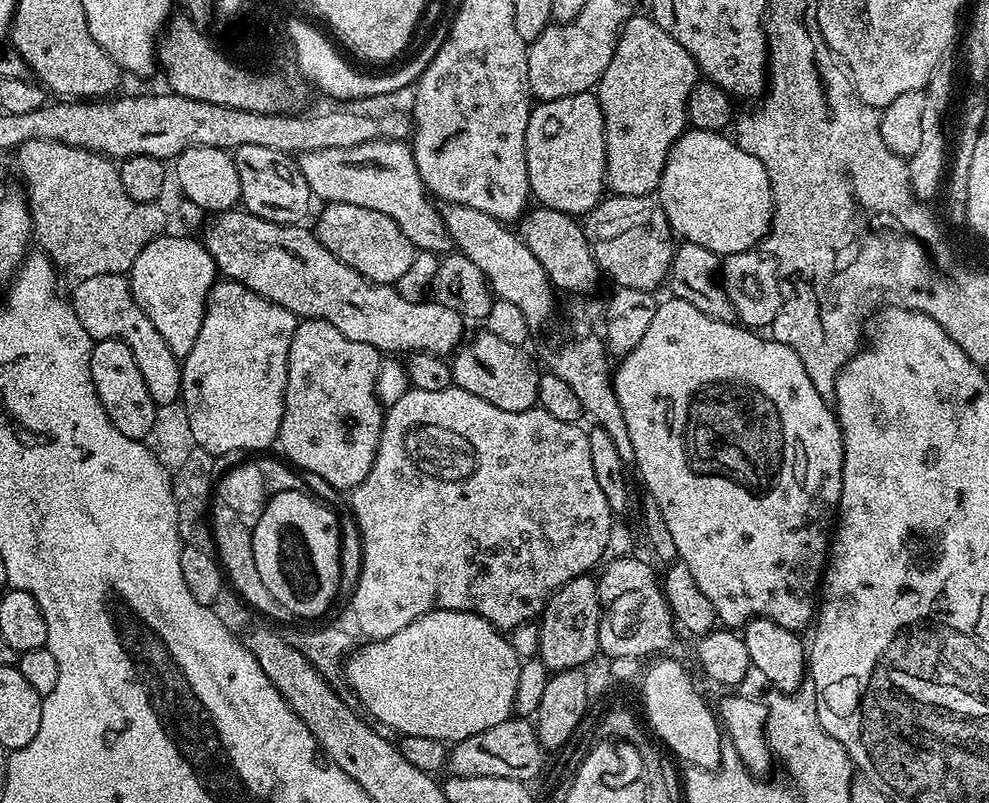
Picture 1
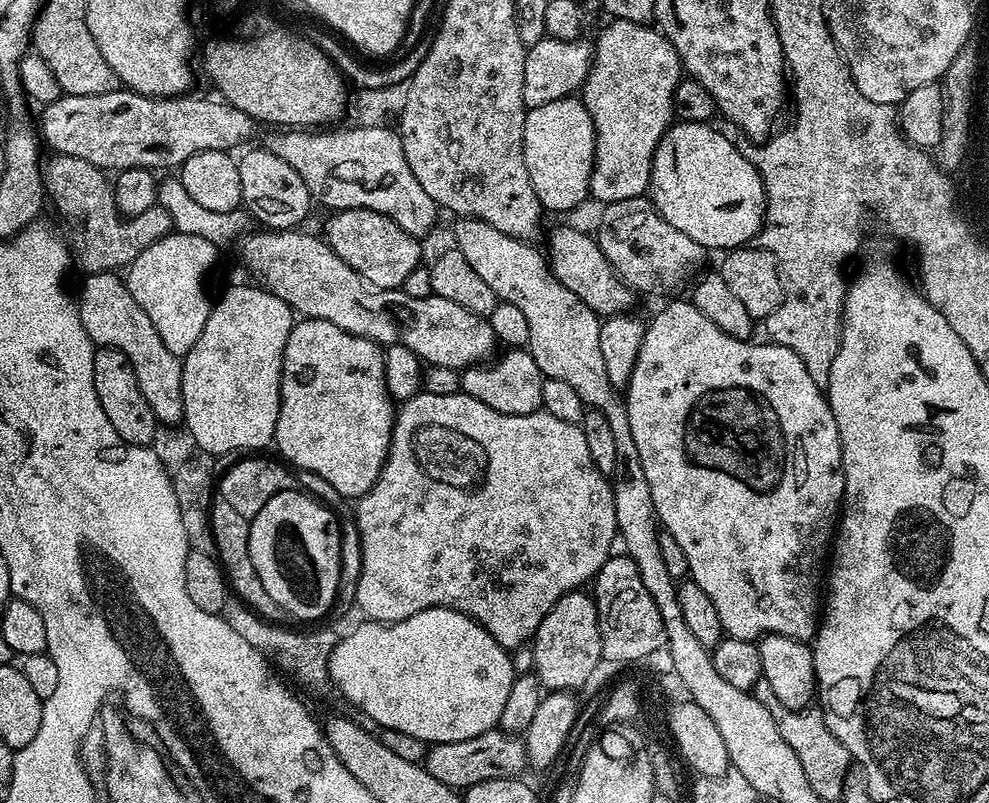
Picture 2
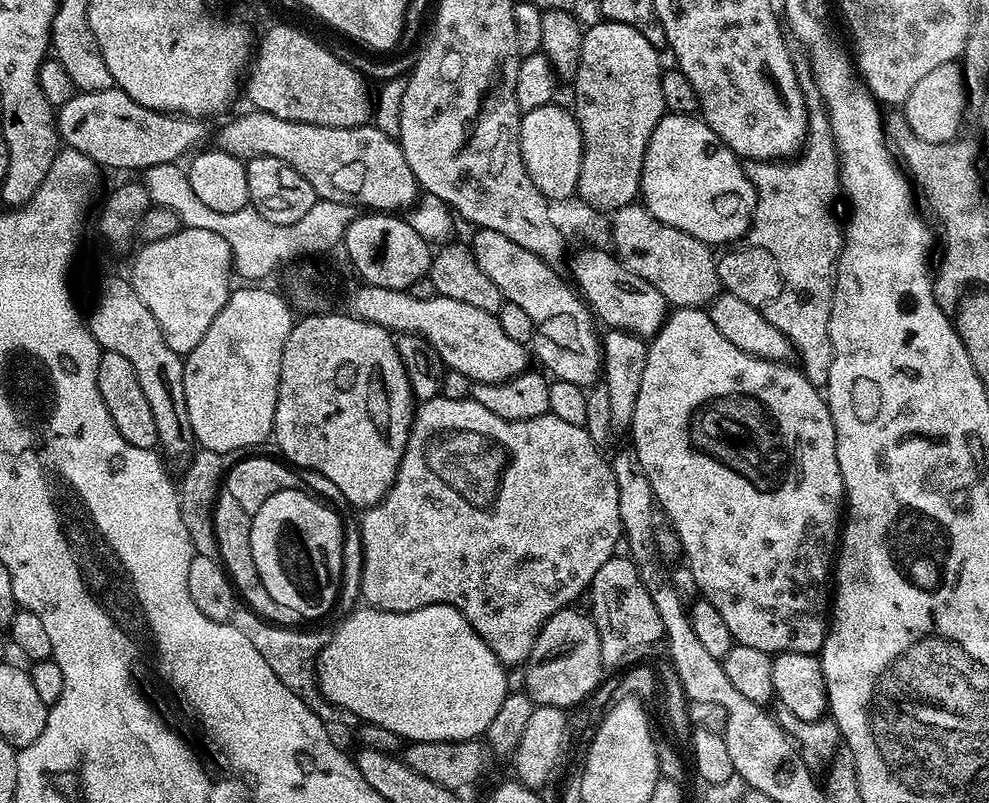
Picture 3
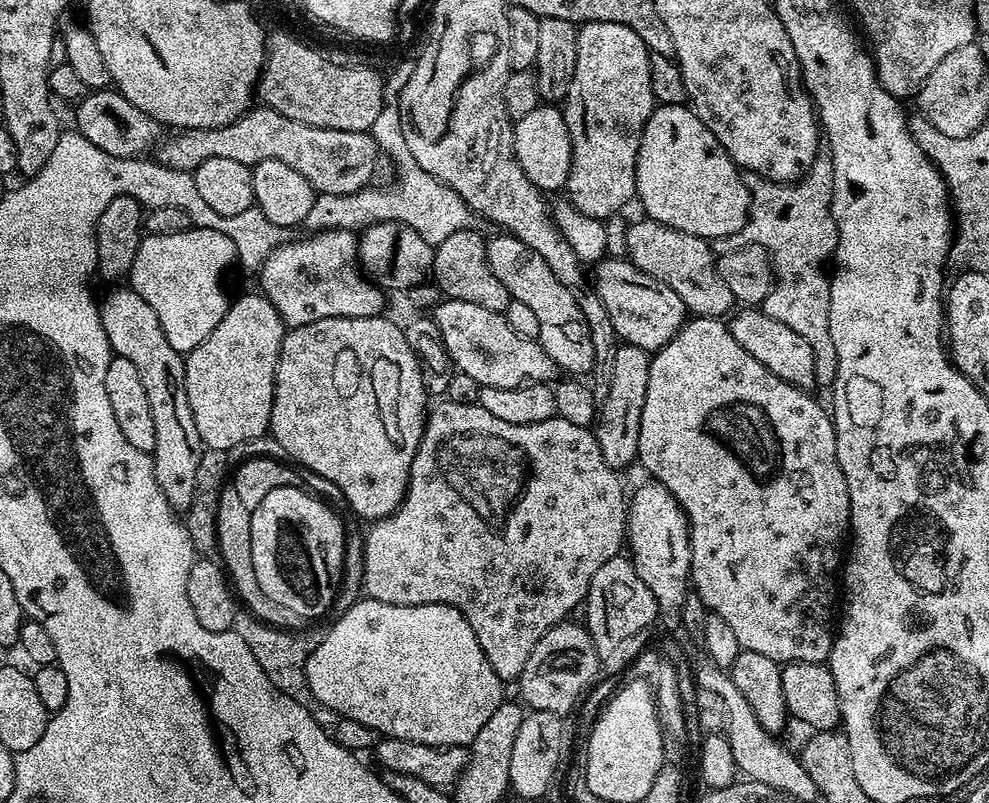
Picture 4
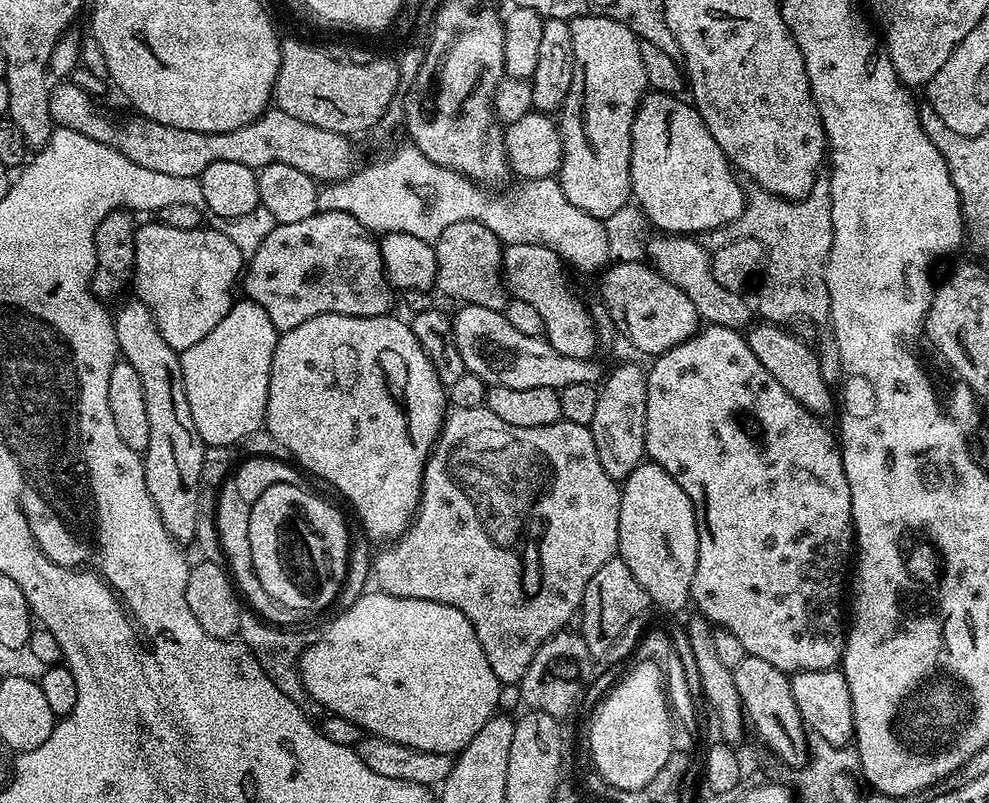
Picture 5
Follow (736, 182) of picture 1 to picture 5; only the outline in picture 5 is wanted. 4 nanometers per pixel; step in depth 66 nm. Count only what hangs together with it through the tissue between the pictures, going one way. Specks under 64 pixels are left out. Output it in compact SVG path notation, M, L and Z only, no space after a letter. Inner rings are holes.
M649 91L641 100L634 126L630 150L632 196L647 223L664 234L699 234L715 228L727 228L744 212L744 188L735 180L734 169L722 154L722 146L714 142L714 134L706 130L706 122L691 103L680 96L667 96Z

